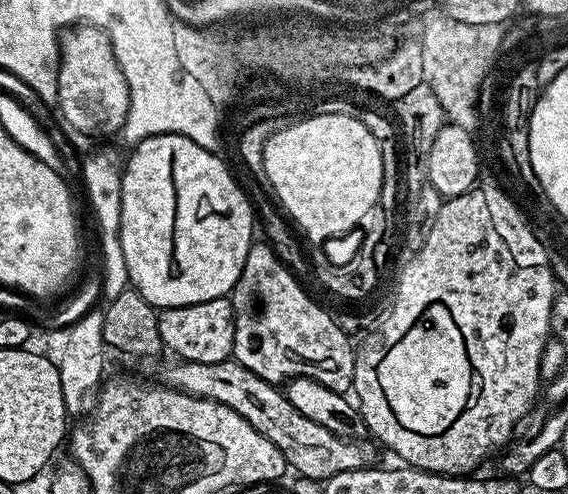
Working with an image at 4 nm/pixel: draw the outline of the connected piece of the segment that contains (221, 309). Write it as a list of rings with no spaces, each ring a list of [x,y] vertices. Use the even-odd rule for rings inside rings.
[[[229,296],[220,299],[208,299],[208,303],[196,303],[188,307],[172,307],[158,313],[160,339],[167,350],[175,353],[175,358],[196,363],[220,363],[234,352],[234,305]]]

